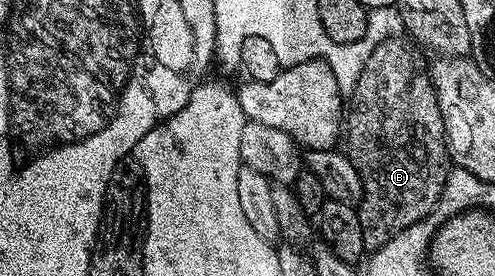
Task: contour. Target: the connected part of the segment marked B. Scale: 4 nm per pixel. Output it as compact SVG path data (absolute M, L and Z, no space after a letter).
M389 39L384 41L373 51L373 54L366 59L365 65L355 74L356 86L352 89L352 110L349 108L346 113L346 139L348 135L346 154L357 169L357 173L363 185L363 196L360 197L358 205L363 207L364 213L384 213L384 217L388 217L388 221L380 221L380 229L384 229L384 225L392 225L392 233L384 233L384 244L390 243L390 239L394 239L394 235L398 235L398 231L406 231L406 227L418 223L432 212L435 205L440 202L442 187L446 183L450 168L448 143L444 140L444 120L442 119L442 111L436 102L436 93L432 90L429 74L425 72L425 70L423 73L423 71L416 66L416 61L412 58L411 51L408 50L401 41L400 39Z

